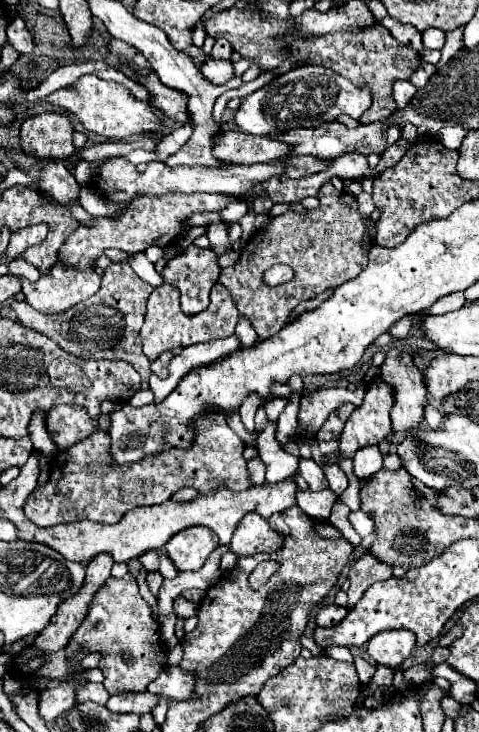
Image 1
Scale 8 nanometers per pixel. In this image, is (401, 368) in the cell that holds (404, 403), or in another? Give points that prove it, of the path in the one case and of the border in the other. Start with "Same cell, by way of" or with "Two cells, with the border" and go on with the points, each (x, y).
Same cell, by way of (405, 386)

